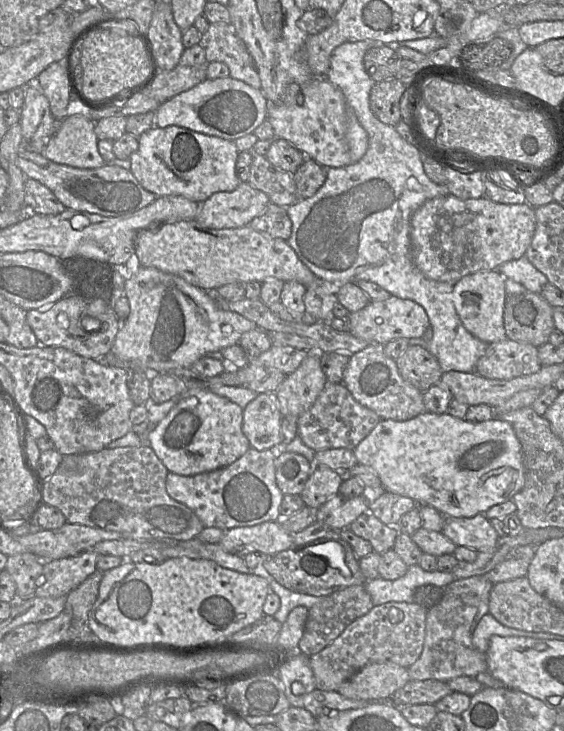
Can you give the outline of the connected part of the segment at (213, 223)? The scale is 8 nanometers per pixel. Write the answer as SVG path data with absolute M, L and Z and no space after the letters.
M242 181L233 191L220 191L199 203L195 221L210 229L247 226L270 203L267 194Z

